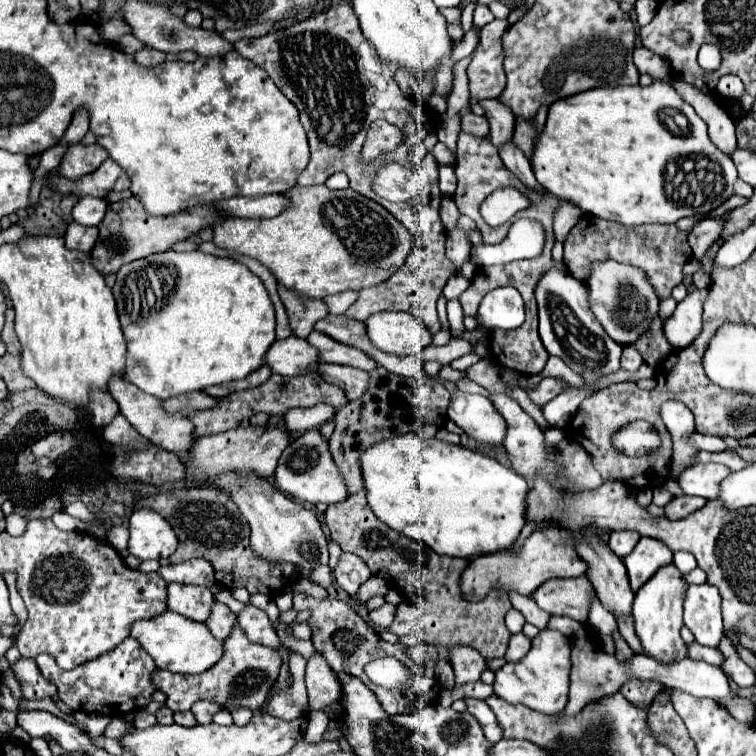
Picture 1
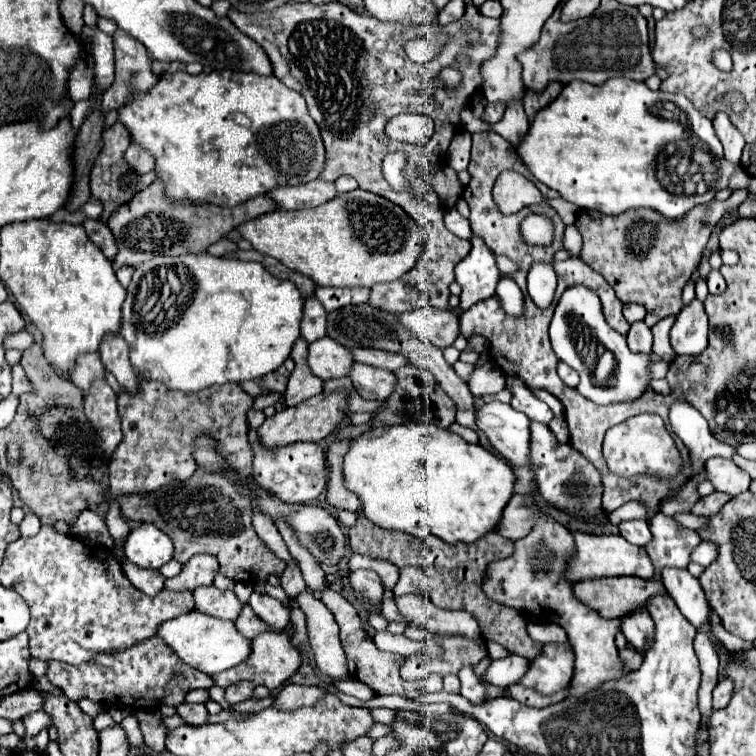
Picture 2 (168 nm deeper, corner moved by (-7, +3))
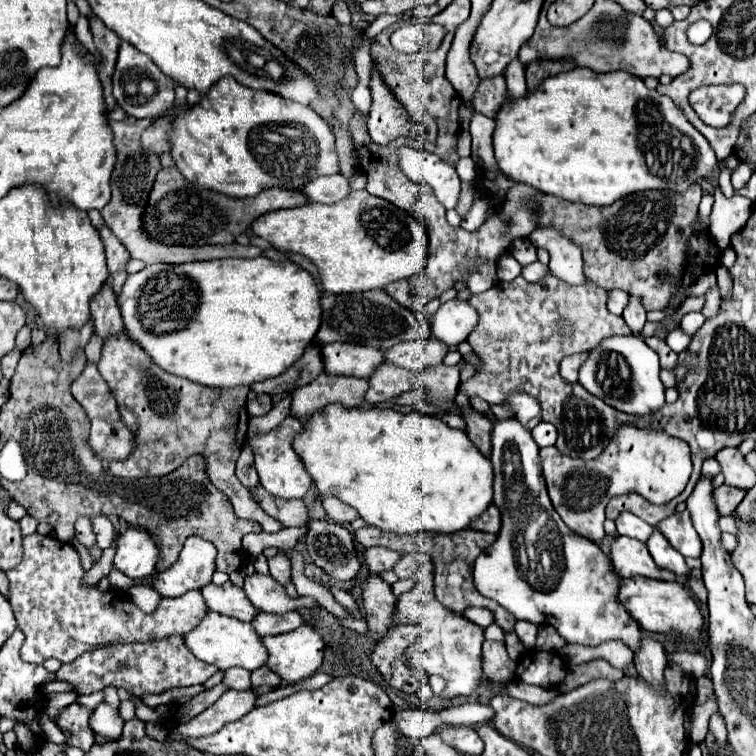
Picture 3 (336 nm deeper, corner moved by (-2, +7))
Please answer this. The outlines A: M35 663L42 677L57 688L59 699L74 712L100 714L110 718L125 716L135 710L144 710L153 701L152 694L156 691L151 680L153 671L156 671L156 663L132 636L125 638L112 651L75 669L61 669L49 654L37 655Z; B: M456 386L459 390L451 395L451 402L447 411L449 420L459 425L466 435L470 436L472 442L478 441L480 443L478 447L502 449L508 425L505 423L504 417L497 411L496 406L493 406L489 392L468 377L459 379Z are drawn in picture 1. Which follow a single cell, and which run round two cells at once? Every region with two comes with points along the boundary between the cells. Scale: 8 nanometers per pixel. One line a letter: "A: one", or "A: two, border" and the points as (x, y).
A: one
B: two, border (458, 390), (473, 394), (488, 396)

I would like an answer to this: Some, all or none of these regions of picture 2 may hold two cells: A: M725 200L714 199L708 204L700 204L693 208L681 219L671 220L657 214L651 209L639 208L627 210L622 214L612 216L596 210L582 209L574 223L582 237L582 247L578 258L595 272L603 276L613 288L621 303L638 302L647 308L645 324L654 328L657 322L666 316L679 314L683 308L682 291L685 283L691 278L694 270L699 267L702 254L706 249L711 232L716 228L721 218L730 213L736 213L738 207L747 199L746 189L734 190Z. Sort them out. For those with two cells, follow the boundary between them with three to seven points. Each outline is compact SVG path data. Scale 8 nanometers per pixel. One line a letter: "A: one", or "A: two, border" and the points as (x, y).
A: one

